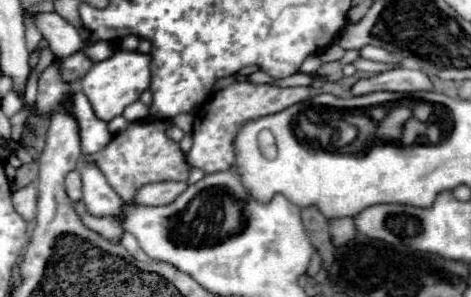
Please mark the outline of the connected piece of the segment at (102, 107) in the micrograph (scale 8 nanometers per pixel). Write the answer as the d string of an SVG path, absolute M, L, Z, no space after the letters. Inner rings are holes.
M117 49L109 59L99 61L91 67L91 71L81 79L81 91L85 87L85 95L93 107L93 111L97 113L97 117L101 117L103 121L111 121L113 117L121 115L125 107L129 107L131 103L135 103L143 91L149 89L151 85L151 55L149 53L141 53L141 51L123 51Z

